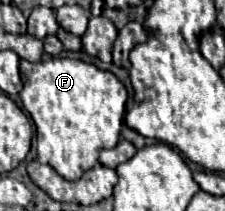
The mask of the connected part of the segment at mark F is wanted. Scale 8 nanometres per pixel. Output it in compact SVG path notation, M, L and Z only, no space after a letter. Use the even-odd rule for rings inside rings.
M53 57L34 64L28 60L20 60L20 76L24 82L24 90L20 92L22 107L36 124L37 158L42 164L52 166L62 178L78 180L98 162L98 154L102 148L114 148L118 144L128 92L114 74L104 72L94 64L82 60Z

